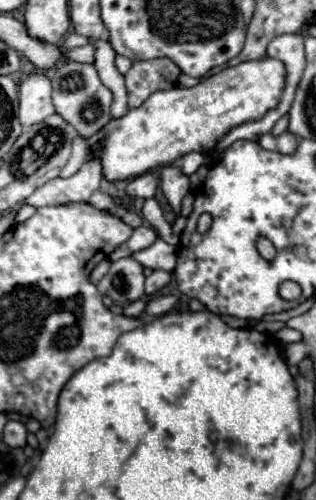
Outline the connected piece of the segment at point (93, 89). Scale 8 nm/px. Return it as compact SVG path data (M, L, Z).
M70 61L62 65L56 75L52 77L52 103L56 107L56 113L70 123L78 135L92 137L96 131L100 131L110 121L110 105L112 105L112 91L104 87L100 81L94 65L76 63Z

